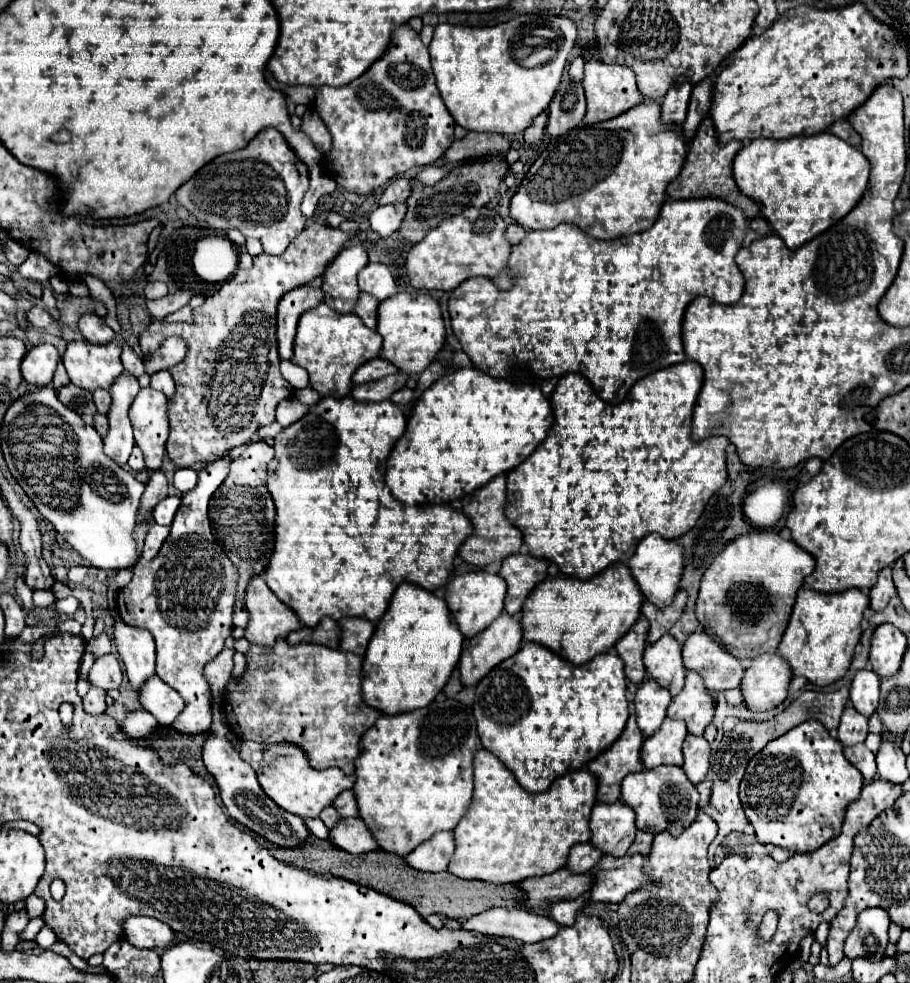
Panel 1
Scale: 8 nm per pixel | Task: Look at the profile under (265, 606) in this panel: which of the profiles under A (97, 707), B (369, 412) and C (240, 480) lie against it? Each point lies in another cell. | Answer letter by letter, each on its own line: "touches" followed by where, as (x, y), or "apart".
A: apart
B: touches (282, 601)
C: touches (244, 598)

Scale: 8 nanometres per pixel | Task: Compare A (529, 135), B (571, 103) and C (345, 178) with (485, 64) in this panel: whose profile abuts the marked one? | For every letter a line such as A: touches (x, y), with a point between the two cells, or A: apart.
A: touches (532, 121)
B: touches (556, 91)
C: touches (438, 88)

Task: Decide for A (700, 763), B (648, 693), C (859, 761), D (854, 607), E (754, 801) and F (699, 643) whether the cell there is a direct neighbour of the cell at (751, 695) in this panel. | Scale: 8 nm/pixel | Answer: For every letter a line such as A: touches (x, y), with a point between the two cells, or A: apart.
A: apart
B: apart
C: apart
D: touches (786, 661)
E: apart
F: touches (742, 678)

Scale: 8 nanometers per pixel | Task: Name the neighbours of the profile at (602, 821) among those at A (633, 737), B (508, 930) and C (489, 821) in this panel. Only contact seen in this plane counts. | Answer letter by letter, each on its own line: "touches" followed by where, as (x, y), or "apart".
A: touches (608, 802)
B: apart
C: touches (589, 821)

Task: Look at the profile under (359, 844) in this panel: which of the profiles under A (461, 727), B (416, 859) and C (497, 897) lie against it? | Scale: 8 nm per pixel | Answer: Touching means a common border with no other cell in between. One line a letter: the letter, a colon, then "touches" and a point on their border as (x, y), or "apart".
A: touches (370, 831)
B: apart
C: touches (348, 851)

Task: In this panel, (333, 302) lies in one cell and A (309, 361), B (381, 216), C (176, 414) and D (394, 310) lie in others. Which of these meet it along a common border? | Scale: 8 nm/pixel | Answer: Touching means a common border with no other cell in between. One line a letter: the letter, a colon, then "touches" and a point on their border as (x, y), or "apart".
A: touches (336, 310)
B: apart
C: touches (332, 260)
D: apart

